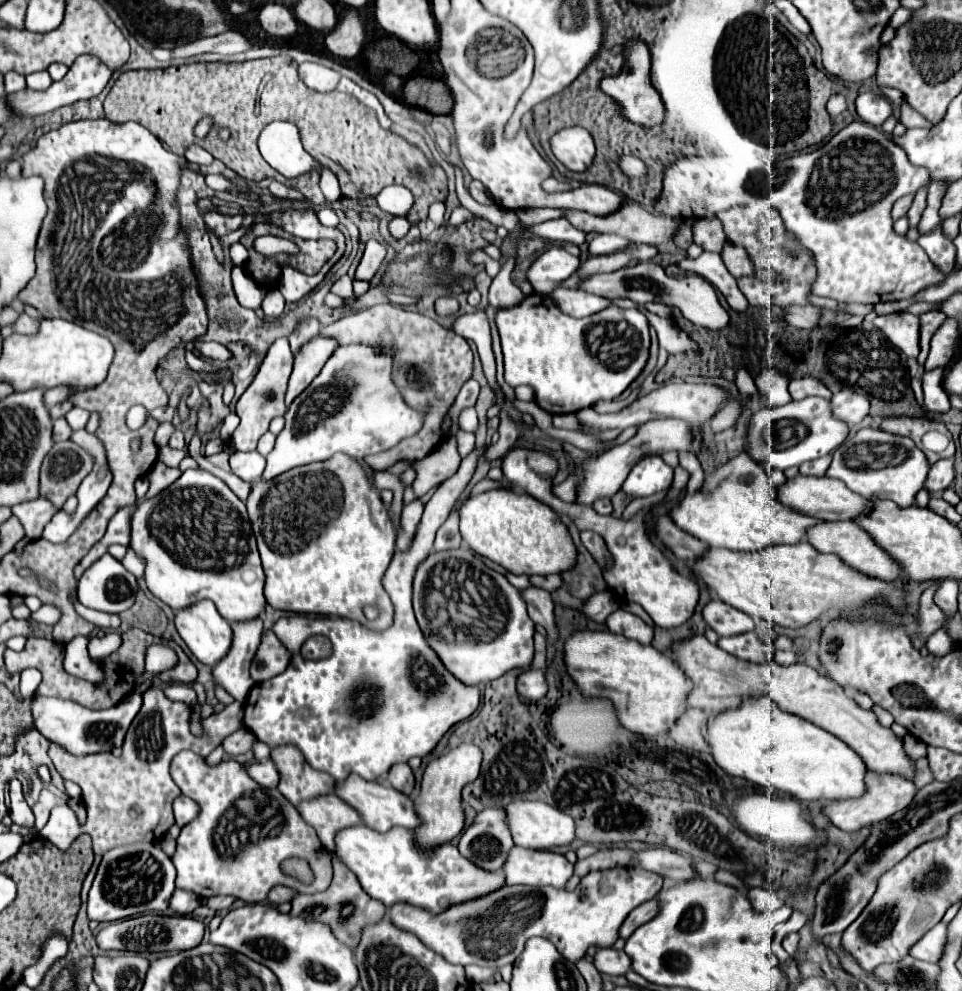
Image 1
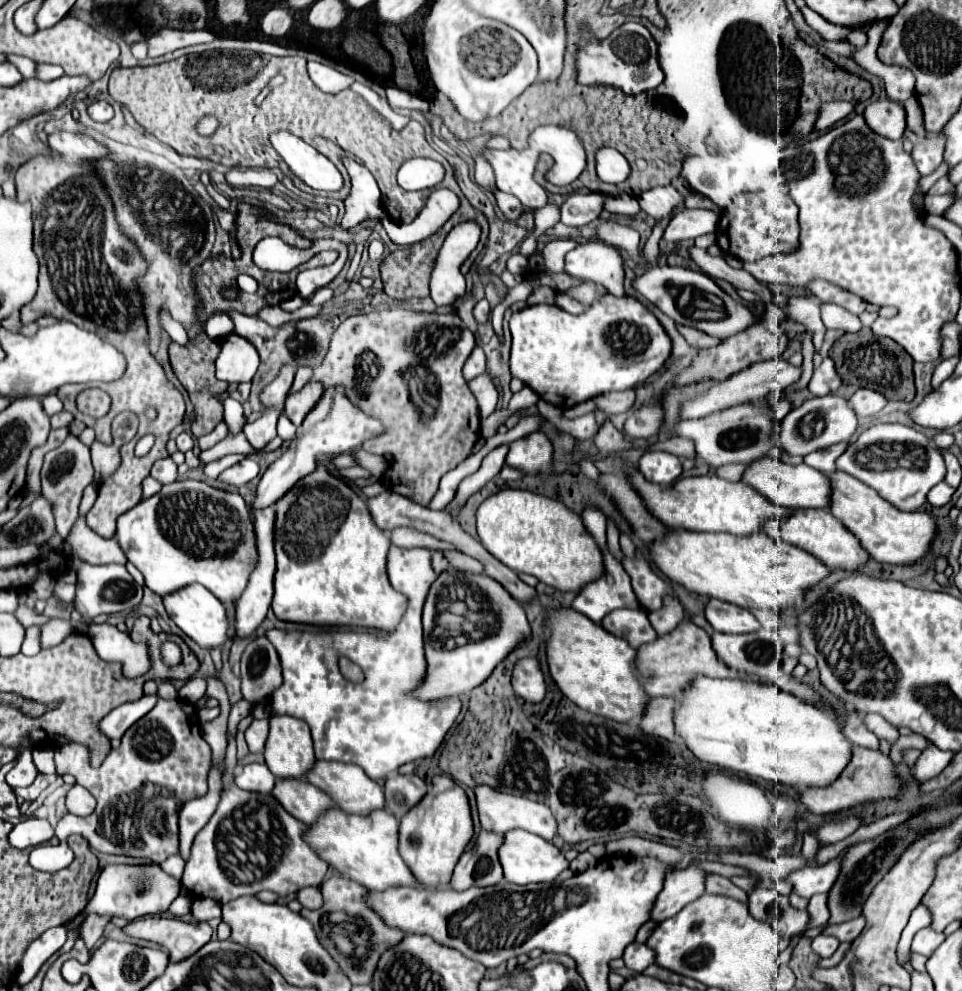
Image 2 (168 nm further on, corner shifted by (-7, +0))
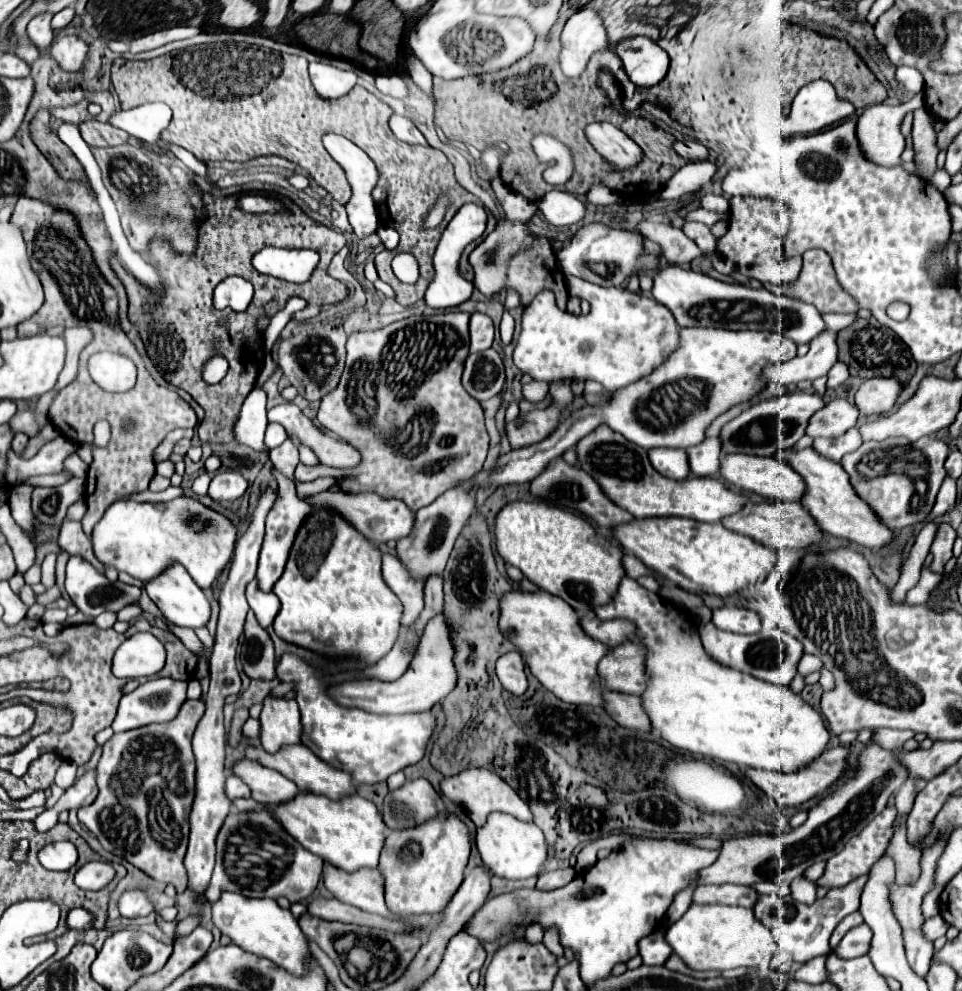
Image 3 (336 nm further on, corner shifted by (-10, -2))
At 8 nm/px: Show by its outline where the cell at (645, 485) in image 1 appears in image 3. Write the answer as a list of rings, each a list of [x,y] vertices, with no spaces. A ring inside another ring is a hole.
[[[652,448],[648,456],[652,466],[670,480],[684,480],[690,474],[686,452],[680,448]]]

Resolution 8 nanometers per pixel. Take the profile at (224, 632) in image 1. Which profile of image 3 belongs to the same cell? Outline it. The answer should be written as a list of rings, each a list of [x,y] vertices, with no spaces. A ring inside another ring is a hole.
[[[180,564],[168,568],[168,572],[164,572],[164,576],[160,576],[158,580],[152,580],[148,584],[144,584],[148,596],[154,600],[154,604],[160,608],[160,612],[164,614],[164,618],[176,626],[184,626],[184,628],[206,628],[210,622],[210,614],[212,614],[212,606],[210,600],[206,598],[204,590],[192,580],[192,576],[186,572],[186,568],[180,568]]]

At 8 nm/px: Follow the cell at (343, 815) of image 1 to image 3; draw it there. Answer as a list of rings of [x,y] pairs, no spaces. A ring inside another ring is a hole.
[[[240,760],[232,772],[252,788],[252,798],[260,804],[286,804],[302,792],[292,780],[254,760]]]

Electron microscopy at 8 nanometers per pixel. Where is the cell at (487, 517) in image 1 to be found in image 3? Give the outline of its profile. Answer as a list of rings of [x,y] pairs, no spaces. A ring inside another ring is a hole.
[[[524,500],[508,502],[496,514],[494,536],[496,552],[508,566],[520,568],[530,582],[562,598],[578,614],[608,604],[624,576],[622,550],[606,538],[600,540],[588,520],[558,506]]]

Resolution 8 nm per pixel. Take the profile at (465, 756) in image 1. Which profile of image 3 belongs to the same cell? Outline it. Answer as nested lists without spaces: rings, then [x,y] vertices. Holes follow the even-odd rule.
[[[442,814],[426,820],[420,826],[390,830],[384,852],[380,854],[380,870],[386,882],[386,904],[400,916],[442,912],[456,888],[462,884],[462,874],[470,856],[470,830],[456,814]]]

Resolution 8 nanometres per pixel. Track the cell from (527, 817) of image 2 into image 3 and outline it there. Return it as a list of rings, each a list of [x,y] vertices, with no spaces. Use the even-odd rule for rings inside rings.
[[[486,768],[464,770],[458,776],[446,778],[440,784],[440,788],[442,788],[442,794],[446,798],[450,798],[452,802],[462,804],[468,810],[470,820],[478,828],[486,824],[486,820],[488,820],[488,816],[492,812],[504,812],[504,814],[510,814],[510,816],[514,816],[514,818],[518,818],[522,822],[534,822],[534,816],[532,816],[532,810],[528,808],[528,804],[524,800],[520,800],[520,796],[508,784],[504,784],[504,780],[500,780],[500,776],[496,776],[494,772],[488,772]]]

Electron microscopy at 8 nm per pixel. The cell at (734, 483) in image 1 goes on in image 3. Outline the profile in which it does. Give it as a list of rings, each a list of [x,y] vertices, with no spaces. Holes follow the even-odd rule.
[[[600,424],[596,430],[584,436],[576,444],[576,448],[582,470],[588,472],[590,476],[596,476],[596,480],[600,480],[600,486],[604,486],[612,500],[616,500],[616,504],[620,504],[622,508],[628,508],[628,512],[632,512],[632,516],[636,518],[682,516],[698,522],[718,524],[724,518],[738,514],[744,506],[750,504],[746,496],[732,492],[730,488],[722,486],[722,482],[716,478],[690,476],[682,482],[676,482],[660,476],[652,468],[644,448],[624,440],[622,434],[614,432],[606,424]]]

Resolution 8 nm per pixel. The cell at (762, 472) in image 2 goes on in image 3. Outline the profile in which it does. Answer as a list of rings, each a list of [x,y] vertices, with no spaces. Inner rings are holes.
[[[722,456],[722,466],[720,474],[726,482],[760,494],[768,500],[780,500],[780,502],[800,502],[806,494],[804,480],[794,472],[788,464],[776,460],[776,458],[760,458],[760,456]]]

